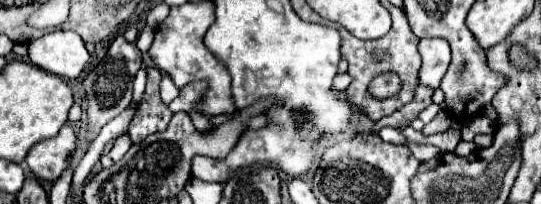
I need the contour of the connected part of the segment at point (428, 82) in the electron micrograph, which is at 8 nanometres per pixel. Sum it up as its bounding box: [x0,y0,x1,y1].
[419,38,451,90]

